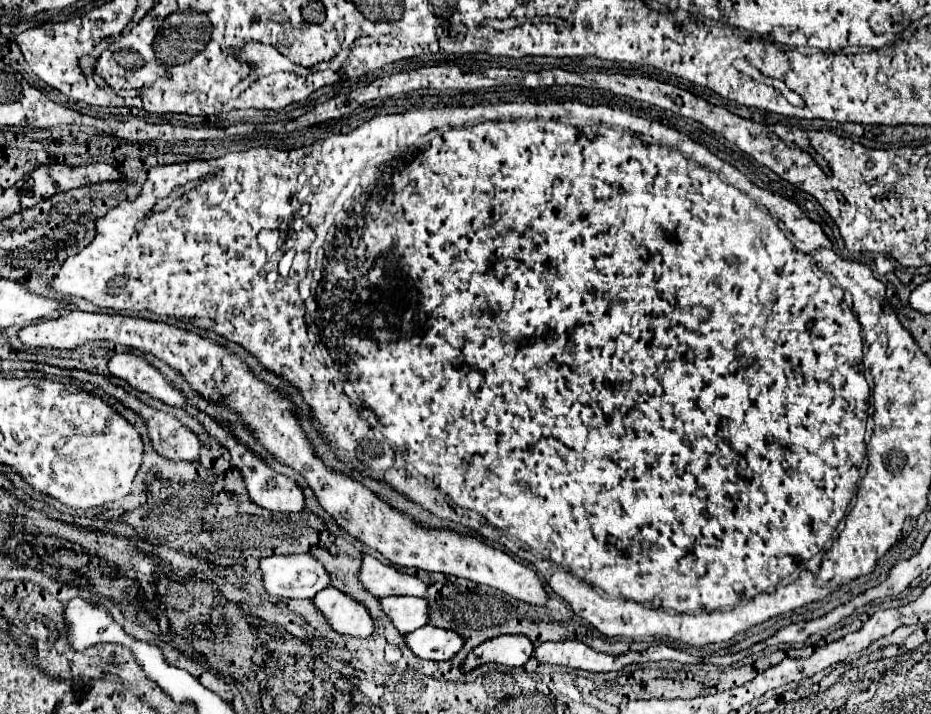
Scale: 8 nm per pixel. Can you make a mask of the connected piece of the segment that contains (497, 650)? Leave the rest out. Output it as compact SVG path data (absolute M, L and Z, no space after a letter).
M497 636L475 646L461 664L461 672L467 674L483 664L523 666L531 658L533 644L525 636Z

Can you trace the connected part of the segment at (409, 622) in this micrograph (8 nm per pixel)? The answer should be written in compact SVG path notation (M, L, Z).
M387 596L379 598L383 612L389 616L391 624L401 632L413 632L429 622L427 602L413 596Z

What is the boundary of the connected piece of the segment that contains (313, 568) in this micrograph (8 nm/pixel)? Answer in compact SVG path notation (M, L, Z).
M309 554L261 558L259 570L263 588L277 598L313 598L329 586L329 574Z

